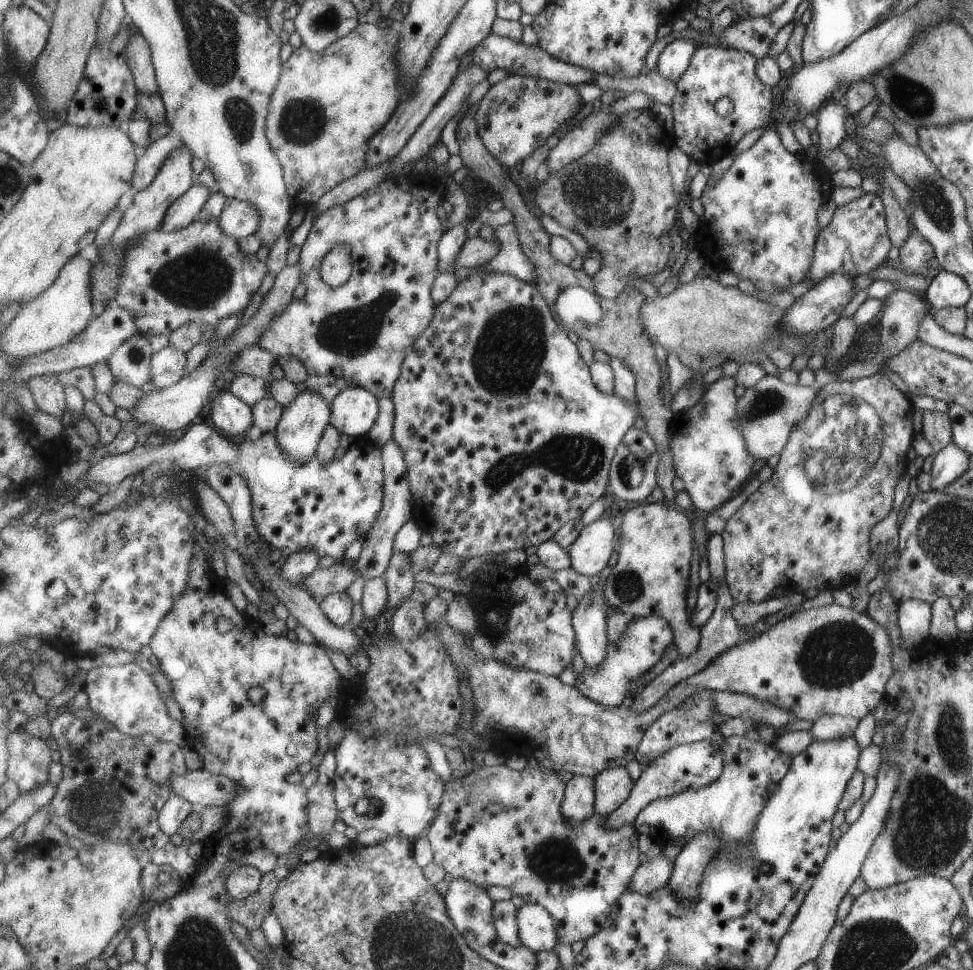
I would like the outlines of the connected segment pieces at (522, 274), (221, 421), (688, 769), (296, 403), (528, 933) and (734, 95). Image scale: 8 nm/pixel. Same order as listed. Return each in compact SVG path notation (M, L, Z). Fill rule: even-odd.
M515 222L500 225L495 230L495 238L501 243L501 250L486 265L477 270L461 269L455 276L457 280L465 280L475 271L499 271L513 274L521 280L536 284L536 266L533 261L521 251L518 228Z
M228 388L221 389L211 402L212 422L219 432L233 441L242 440L254 425L252 406L235 396Z
M709 739L668 749L663 756L642 767L640 778L636 781L631 796L608 816L607 828L620 829L622 826L635 824L639 813L658 798L672 797L689 789L699 790L710 785L722 775L724 760L725 753L721 745Z
M299 385L297 396L285 405L285 410L279 421L276 438L281 450L292 460L301 464L308 463L318 452L319 441L324 430L331 422L332 402L320 392L312 391L309 387Z
M527 903L518 909L518 925L522 944L536 953L550 951L560 942L556 920L539 903Z
M721 45L699 47L692 56L685 74L675 82L677 92L673 98L673 128L677 146L696 163L715 164L727 156L731 147L755 128L773 127L776 121L773 88L757 76L757 57L749 51ZM727 96L734 110L727 116L715 114L715 102Z

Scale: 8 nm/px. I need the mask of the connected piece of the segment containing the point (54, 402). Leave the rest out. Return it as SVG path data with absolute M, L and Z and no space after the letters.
M55 375L33 377L26 386L31 391L37 408L43 412L61 418L63 412L69 411L65 402L65 392L63 392L65 386Z

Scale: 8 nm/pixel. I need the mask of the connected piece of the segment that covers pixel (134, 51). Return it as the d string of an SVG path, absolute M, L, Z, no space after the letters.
M136 27L134 36L130 38L128 58L131 70L134 72L136 86L139 88L139 92L148 95L159 93L151 45L144 37L144 34Z

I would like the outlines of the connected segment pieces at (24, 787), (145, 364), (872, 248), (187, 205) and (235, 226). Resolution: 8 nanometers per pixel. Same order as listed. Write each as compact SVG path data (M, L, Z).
M24 730L15 731L9 739L8 780L19 785L22 794L34 791L50 779L51 748L44 740Z
M137 331L125 340L108 358L107 364L115 380L133 386L143 386L152 382L151 341Z
M862 193L858 198L834 208L831 220L817 234L813 264L806 276L811 285L832 272L847 273L855 278L887 259L890 247L882 199L876 194Z
M197 182L181 198L178 198L167 211L161 230L166 233L184 229L193 221L197 220L205 203L209 200L210 194L215 191L208 186Z
M227 198L219 220L221 228L239 241L259 230L262 216L259 207L251 201Z

